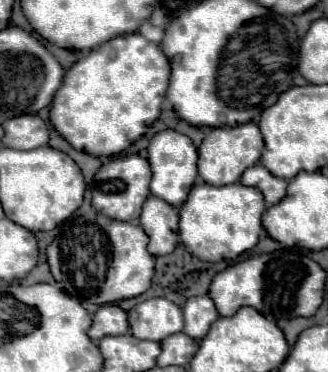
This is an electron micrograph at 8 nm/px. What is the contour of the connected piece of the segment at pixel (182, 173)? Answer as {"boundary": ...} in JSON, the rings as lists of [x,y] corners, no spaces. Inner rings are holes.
{"boundary":[[[165,129],[155,133],[155,137],[149,143],[149,163],[153,171],[151,179],[151,193],[173,207],[181,207],[183,199],[187,199],[187,191],[191,191],[195,177],[197,177],[197,149],[191,143],[191,139],[183,133],[177,133],[173,129]]]}

